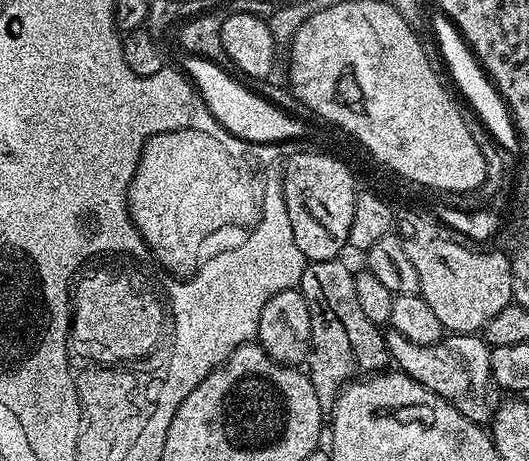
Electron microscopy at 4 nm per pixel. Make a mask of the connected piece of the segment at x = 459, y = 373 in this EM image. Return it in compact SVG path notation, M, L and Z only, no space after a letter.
M389 329L384 334L384 349L388 351L388 357L394 366L396 362L395 369L399 373L410 376L415 382L458 408L458 412L462 412L462 416L470 421L491 423L496 407L502 401L502 391L490 372L492 347L479 333L449 333L434 344L414 344L414 340L406 340L402 332Z

